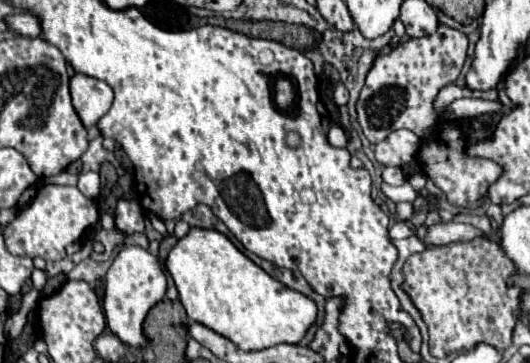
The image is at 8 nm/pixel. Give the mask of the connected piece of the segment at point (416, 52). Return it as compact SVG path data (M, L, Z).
M439 24L437 30L429 36L409 38L407 42L399 44L393 52L379 54L375 58L369 74L365 76L365 84L363 84L359 100L357 100L357 122L359 122L365 138L371 144L377 144L377 142L385 140L391 132L401 130L401 128L415 132L421 140L429 138L437 130L437 122L439 122L433 102L443 86L451 84L459 78L465 58L467 58L467 36L455 28L445 26L445 24Z

